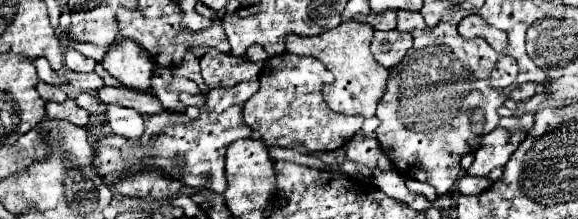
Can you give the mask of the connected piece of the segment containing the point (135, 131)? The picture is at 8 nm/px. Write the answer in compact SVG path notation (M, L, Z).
M108 106L104 110L104 122L110 126L112 134L118 134L124 138L138 138L144 134L142 114L124 106Z

